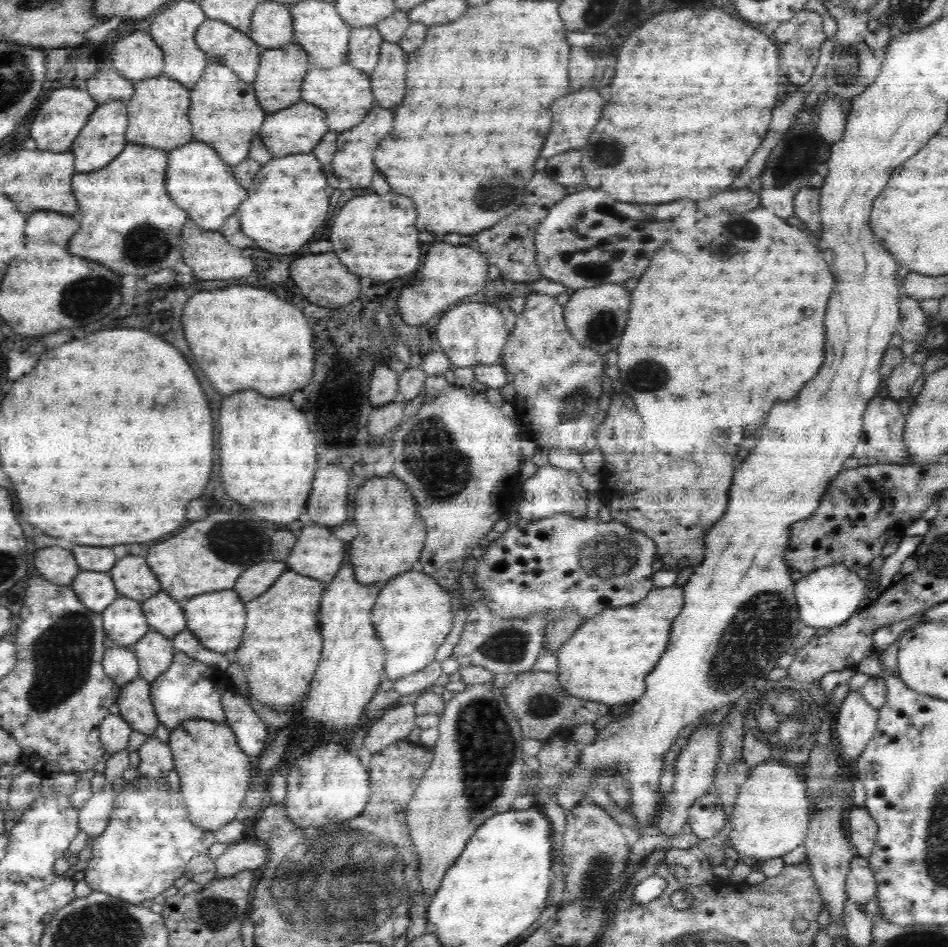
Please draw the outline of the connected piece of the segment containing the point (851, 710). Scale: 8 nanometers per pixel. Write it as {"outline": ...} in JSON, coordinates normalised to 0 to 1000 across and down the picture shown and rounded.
{"outline":[[[899,731],[891,736],[881,753],[887,808],[903,807],[911,795],[914,786],[920,781],[926,762],[926,749],[911,739],[909,731]]]}

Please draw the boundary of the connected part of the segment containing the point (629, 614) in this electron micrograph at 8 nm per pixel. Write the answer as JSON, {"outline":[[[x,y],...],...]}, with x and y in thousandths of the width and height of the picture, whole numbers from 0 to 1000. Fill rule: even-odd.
{"outline":[[[719,619],[690,620],[679,634],[654,642],[637,642],[632,650],[616,655],[586,691],[591,725],[612,738],[642,744],[671,741],[679,735],[681,714],[694,701],[705,682],[710,656],[722,640]]]}

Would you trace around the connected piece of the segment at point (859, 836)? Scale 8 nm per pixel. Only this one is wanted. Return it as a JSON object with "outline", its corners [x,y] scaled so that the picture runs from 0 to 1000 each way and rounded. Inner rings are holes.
{"outline":[[[899,851],[892,859],[891,870],[902,902],[916,905],[923,894],[925,884],[925,870],[916,854]]]}

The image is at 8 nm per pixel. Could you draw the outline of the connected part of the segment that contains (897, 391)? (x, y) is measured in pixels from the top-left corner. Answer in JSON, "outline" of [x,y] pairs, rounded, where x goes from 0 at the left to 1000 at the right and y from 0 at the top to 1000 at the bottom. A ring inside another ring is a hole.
{"outline":[[[954,378],[935,401],[938,420],[949,424],[956,418],[964,415],[974,400],[973,390],[973,385],[962,382],[959,378]]]}

